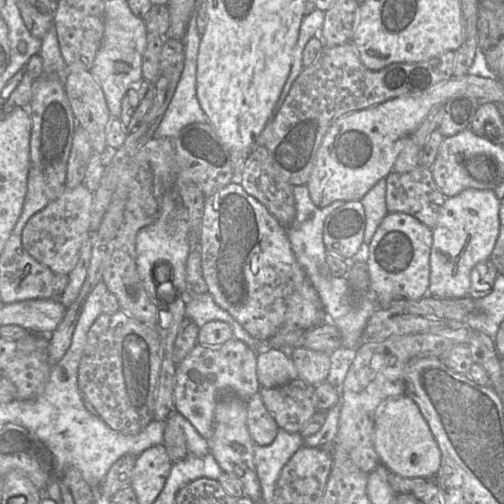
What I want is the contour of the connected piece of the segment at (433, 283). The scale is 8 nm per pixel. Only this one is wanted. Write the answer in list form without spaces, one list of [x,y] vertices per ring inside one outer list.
[[[468,188],[448,197],[432,229],[428,295],[443,299],[469,296],[470,274],[480,262],[490,259],[500,230],[500,200],[494,190]]]

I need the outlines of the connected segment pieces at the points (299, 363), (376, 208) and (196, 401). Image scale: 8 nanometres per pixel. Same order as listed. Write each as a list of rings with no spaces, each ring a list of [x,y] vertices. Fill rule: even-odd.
[[[297,347],[290,351],[298,378],[316,386],[327,380],[331,360],[328,354],[309,348]]]
[[[381,179],[360,200],[365,211],[364,245],[368,246],[378,226],[389,213],[386,207],[386,181]]]
[[[233,338],[222,344],[203,346],[196,344],[176,367],[174,386],[174,410],[187,419],[207,441],[214,428],[214,410],[222,395],[235,395],[248,401],[259,393],[261,385],[257,378],[257,352],[246,343]]]

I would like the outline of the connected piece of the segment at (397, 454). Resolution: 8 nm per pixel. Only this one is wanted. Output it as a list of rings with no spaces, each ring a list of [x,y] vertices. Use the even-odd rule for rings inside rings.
[[[406,395],[386,399],[374,421],[374,448],[380,463],[405,478],[434,479],[441,463],[440,448],[417,404]]]

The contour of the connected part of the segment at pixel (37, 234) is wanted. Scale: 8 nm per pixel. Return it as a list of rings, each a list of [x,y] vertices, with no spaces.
[[[83,184],[65,188],[57,199],[27,221],[21,233],[24,249],[55,274],[68,275],[74,269],[80,248],[89,236],[92,198],[93,192]]]

